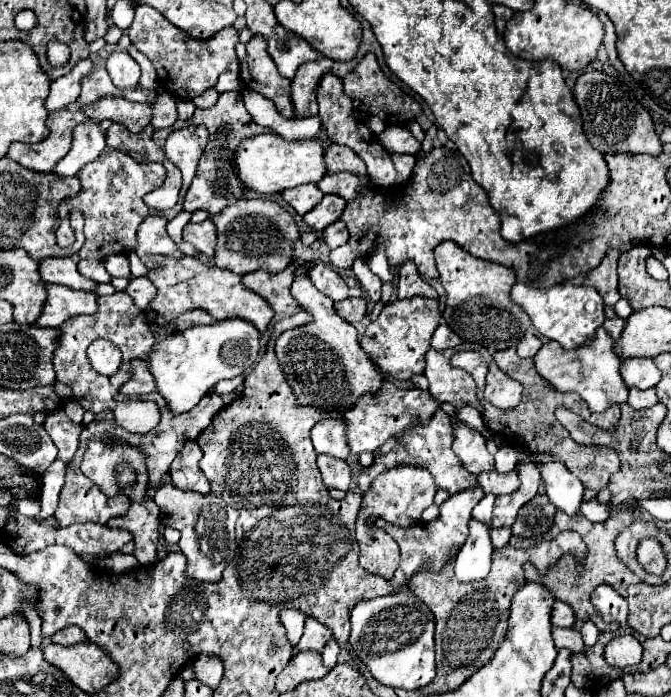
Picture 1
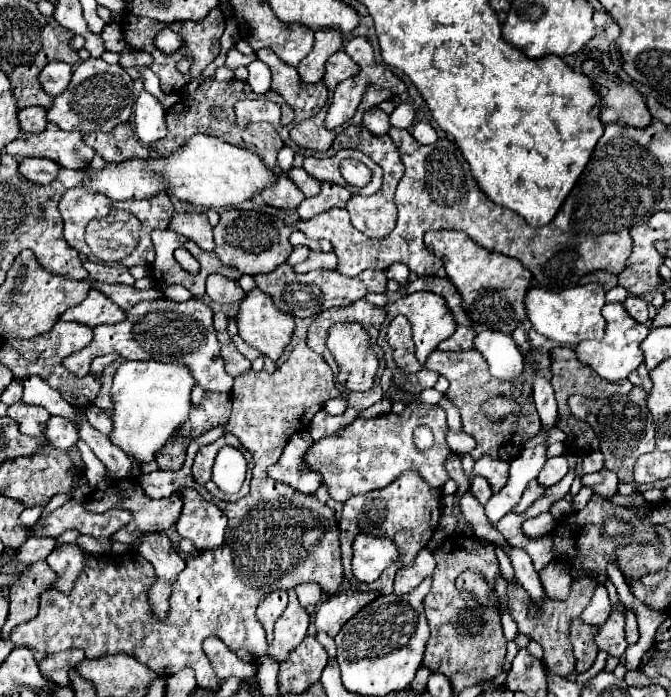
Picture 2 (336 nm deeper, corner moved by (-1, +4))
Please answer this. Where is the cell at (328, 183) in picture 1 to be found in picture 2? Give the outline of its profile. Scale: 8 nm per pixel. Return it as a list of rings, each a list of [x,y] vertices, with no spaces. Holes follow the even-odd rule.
[[[294,167],[288,175],[290,175],[290,179],[304,191],[306,197],[314,197],[314,195],[318,195],[320,189],[322,189],[322,181],[318,181],[316,177],[312,177],[312,175],[310,175],[306,169],[302,169],[302,167]]]

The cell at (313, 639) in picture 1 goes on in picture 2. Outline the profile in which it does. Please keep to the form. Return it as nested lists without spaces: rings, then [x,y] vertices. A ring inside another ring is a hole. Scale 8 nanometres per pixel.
[[[342,591],[326,601],[322,601],[316,607],[316,617],[314,617],[314,625],[316,631],[324,631],[330,637],[334,637],[342,625],[356,615],[366,603],[370,603],[372,599],[376,599],[380,593],[376,591]]]

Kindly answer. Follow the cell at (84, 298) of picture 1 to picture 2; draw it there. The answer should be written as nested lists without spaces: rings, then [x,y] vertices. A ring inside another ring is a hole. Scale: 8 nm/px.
[[[90,289],[86,299],[78,303],[76,307],[64,311],[60,315],[62,321],[76,321],[88,327],[98,327],[98,325],[114,325],[122,319],[126,319],[126,313],[114,305],[106,295],[102,295],[96,289]]]

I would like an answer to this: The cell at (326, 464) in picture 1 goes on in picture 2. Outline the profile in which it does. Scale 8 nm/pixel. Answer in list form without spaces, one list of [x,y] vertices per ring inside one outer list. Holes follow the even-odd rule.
[[[306,431],[294,435],[294,439],[290,439],[278,463],[270,467],[268,475],[276,481],[296,487],[302,493],[314,493],[322,485],[322,475],[304,463],[304,455],[312,443],[314,441]]]

